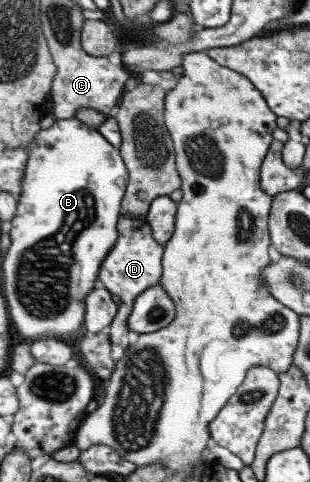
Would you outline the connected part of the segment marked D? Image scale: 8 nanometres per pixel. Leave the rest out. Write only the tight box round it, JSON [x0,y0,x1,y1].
[96,215,162,351]

